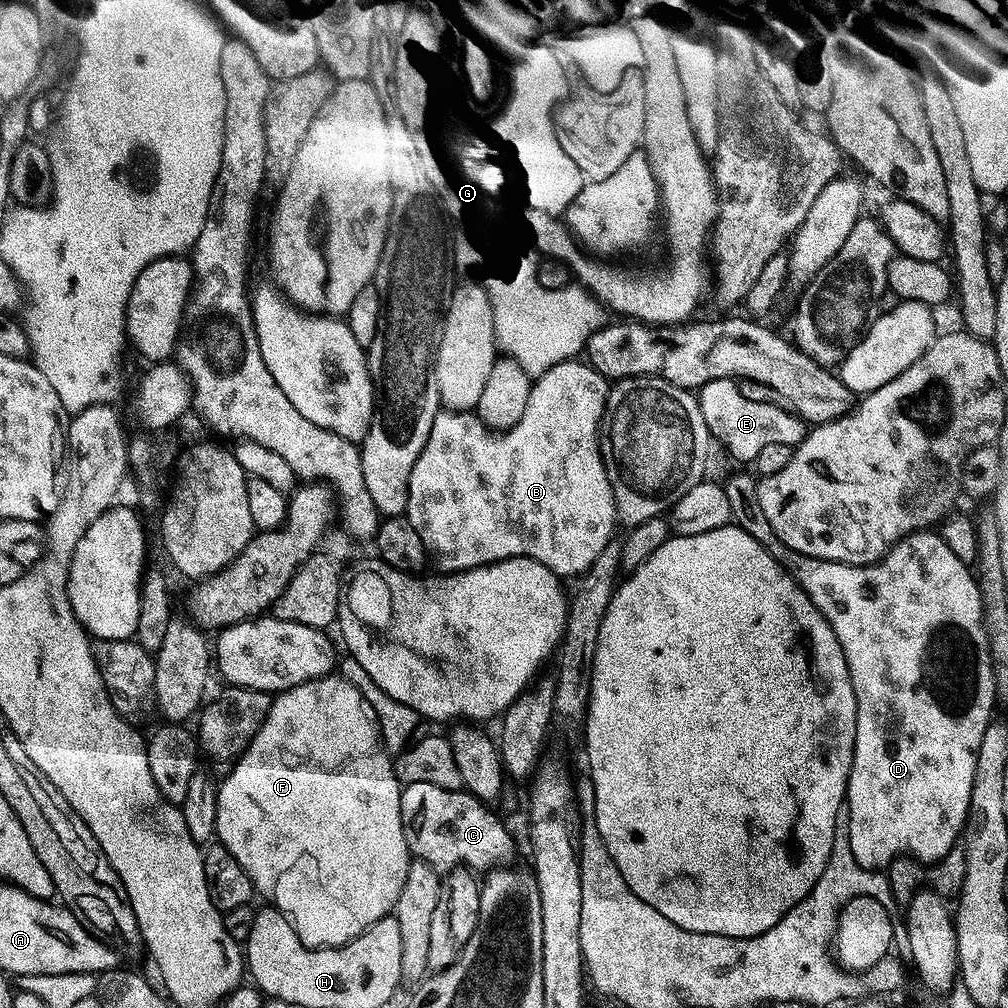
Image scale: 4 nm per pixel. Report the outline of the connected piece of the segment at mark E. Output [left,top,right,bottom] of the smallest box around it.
[698,378,810,462]

